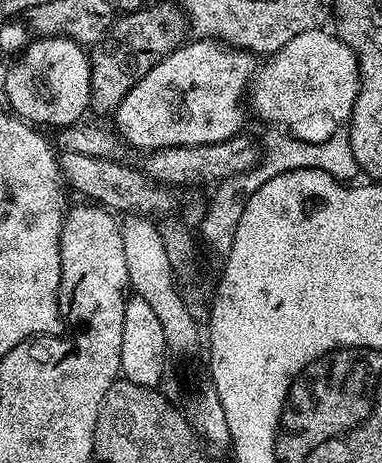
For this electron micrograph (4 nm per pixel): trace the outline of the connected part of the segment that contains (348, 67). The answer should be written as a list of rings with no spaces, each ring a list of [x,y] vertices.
[[[311,29],[290,39],[259,66],[246,94],[247,104],[264,121],[282,125],[293,138],[321,145],[341,130],[352,115],[360,90],[356,54],[333,32]]]

